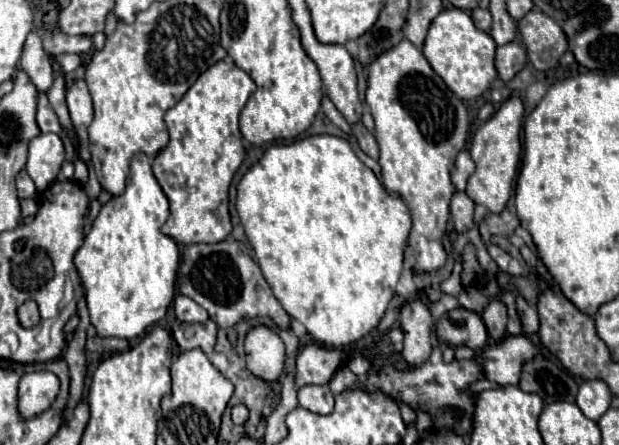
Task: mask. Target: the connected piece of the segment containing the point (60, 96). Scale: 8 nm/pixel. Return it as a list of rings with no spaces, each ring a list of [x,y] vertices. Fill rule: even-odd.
[[[53,59],[53,69],[55,69],[55,83],[53,83],[51,91],[47,93],[47,97],[49,97],[49,103],[51,103],[53,111],[57,113],[59,121],[61,121],[61,125],[65,129],[71,129],[73,125],[71,125],[69,111],[67,111],[67,105],[65,105],[65,77],[59,73],[59,67],[57,67],[55,59]]]

